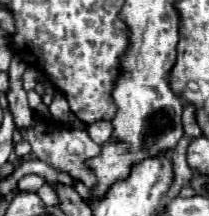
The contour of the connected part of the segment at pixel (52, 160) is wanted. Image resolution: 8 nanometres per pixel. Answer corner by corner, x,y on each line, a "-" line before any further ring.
37,118
33,122
33,126
29,130
23,130
21,134
31,144
33,154
39,160
51,164
57,170
63,170
63,172
71,174
75,180
81,180
89,188
95,186
95,172
91,172
91,168
87,168
87,160
99,156
101,146
91,140
87,130
83,130
83,128
55,128
55,124
47,124
47,122

